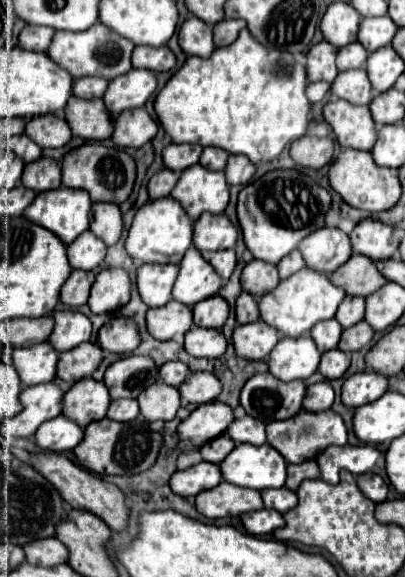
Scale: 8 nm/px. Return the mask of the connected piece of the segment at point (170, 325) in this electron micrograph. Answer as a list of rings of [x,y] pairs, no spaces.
[[[170,299],[164,307],[148,309],[146,329],[158,341],[168,341],[174,335],[184,335],[192,327],[192,309]]]

